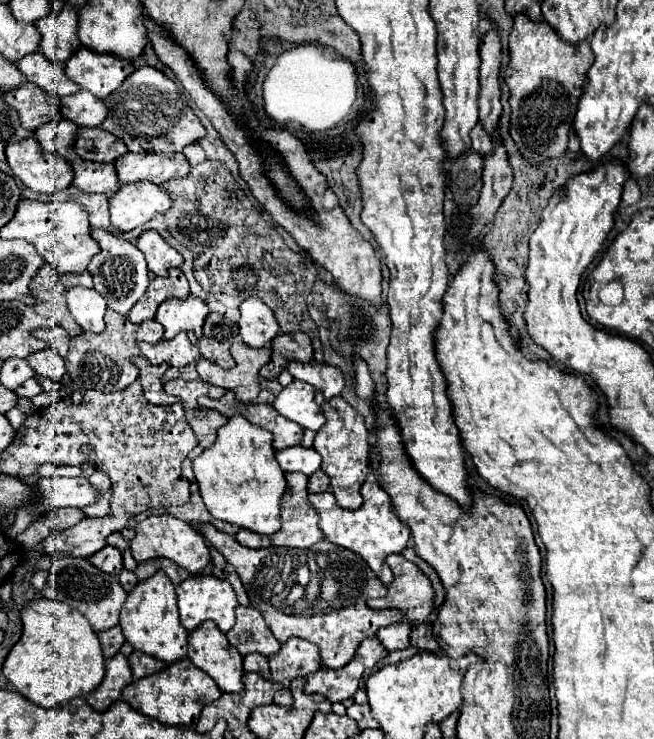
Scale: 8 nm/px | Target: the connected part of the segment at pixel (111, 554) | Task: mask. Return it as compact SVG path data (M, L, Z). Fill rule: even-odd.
M105 546L101 548L101 552L95 552L93 556L87 558L95 568L107 572L107 574L119 574L123 568L123 560L121 560L121 552L113 546Z

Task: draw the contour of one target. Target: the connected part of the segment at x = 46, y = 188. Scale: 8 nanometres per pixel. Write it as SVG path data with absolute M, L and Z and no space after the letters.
M35 138L9 144L5 156L13 174L35 192L53 194L67 188L73 180L71 164L57 154L45 152Z

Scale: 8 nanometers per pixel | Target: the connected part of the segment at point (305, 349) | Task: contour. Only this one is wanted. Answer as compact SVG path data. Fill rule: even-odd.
M291 332L291 334L277 334L271 342L271 362L261 368L263 378L277 378L287 362L311 362L313 348L311 340L305 332Z

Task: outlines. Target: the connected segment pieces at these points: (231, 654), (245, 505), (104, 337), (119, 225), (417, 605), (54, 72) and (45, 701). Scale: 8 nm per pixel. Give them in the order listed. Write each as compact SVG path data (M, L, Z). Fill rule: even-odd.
M201 622L189 632L191 662L207 672L221 692L243 690L243 656L227 642L227 636L211 622Z
M233 416L225 426L219 428L215 444L193 460L193 472L201 498L213 518L267 536L279 530L279 500L287 482L275 460L271 442L271 432L249 424L245 416Z
M107 310L107 328L99 334L83 332L75 338L69 338L69 334L65 330L61 330L59 326L53 326L47 330L35 330L33 334L39 336L41 340L45 340L49 346L57 348L57 352L65 360L67 374L81 390L117 392L139 378L139 368L131 362L133 356L139 356L137 326L113 310Z
M139 180L137 184L121 186L113 198L109 198L111 226L119 232L129 232L155 214L163 214L171 208L169 194L155 184Z
M389 556L387 564L393 570L395 580L389 584L385 598L369 600L367 606L375 610L397 608L405 612L409 622L425 622L433 610L433 588L429 580L413 562L399 556Z
M33 52L29 56L25 56L21 62L17 62L17 68L23 72L23 76L37 84L43 90L49 90L53 94L61 96L69 96L81 90L79 84L75 84L73 80L69 80L65 76L63 64L53 64L49 62L41 52Z
M37 598L21 610L23 632L3 662L3 676L31 702L53 708L69 698L93 692L105 674L105 658L91 624L63 602Z

